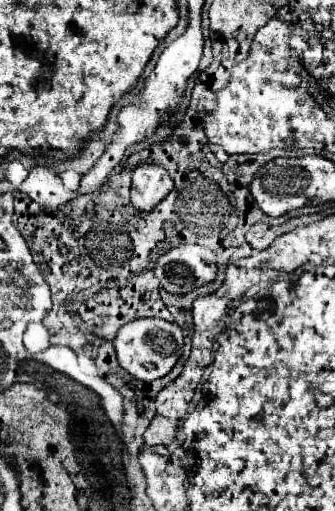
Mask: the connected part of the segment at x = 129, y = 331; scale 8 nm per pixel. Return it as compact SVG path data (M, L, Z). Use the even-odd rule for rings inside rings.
M138 319L136 323L126 323L116 339L114 347L122 369L126 369L136 379L160 379L172 371L184 351L184 335L176 323L164 319Z

